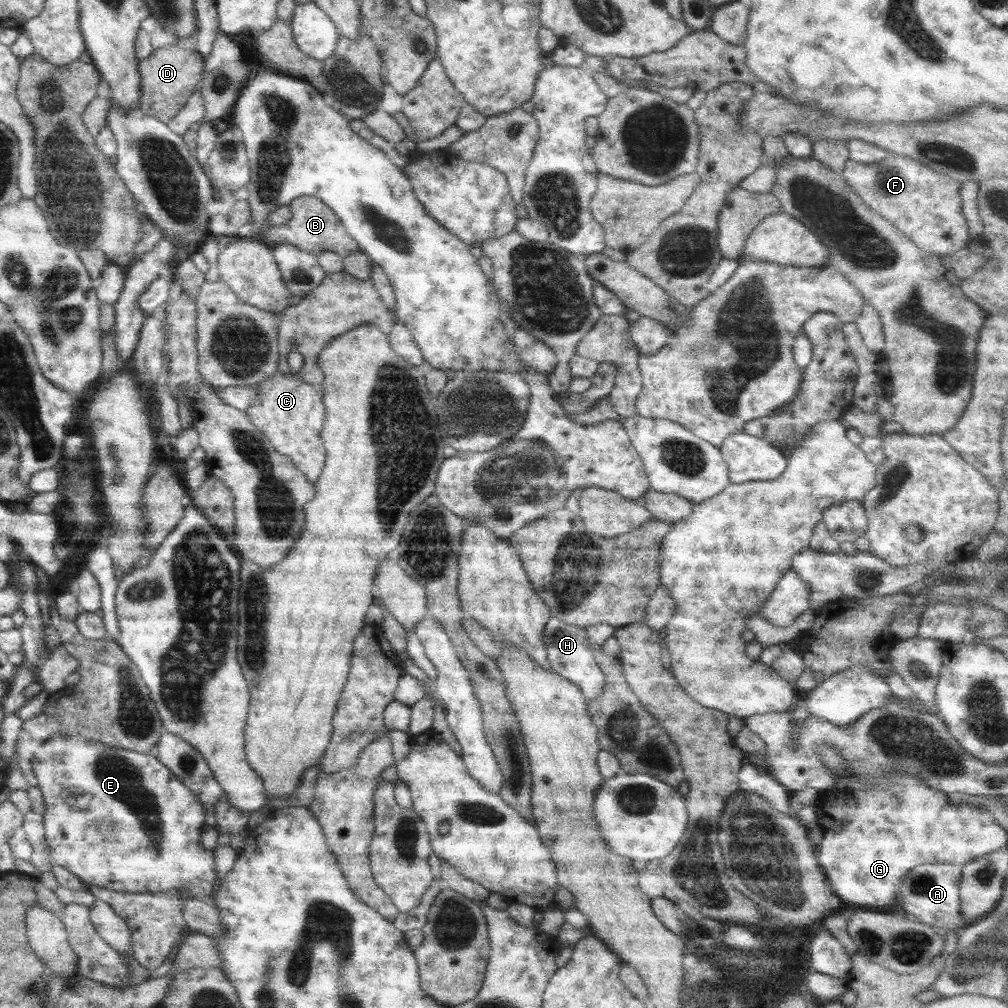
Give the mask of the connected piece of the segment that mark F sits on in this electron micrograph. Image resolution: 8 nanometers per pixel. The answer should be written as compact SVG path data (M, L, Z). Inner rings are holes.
M889 153L889 157L872 164L856 163L848 159L841 174L852 190L874 212L901 230L918 248L940 256L966 248L972 239L962 209L960 182L950 176L932 172L908 156Z

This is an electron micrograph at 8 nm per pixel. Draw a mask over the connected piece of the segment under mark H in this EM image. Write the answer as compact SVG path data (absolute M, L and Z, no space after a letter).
M551 616L545 626L543 643L552 669L574 683L582 691L586 700L595 699L600 693L603 693L605 674L596 663L594 653L591 651L592 642L585 628L568 624Z

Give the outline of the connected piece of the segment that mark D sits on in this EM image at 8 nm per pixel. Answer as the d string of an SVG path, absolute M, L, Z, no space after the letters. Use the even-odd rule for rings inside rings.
M177 45L153 49L152 55L138 60L137 64L140 77L142 77L140 110L143 114L154 116L166 125L185 106L189 96L198 88L203 73L206 71L205 58L199 52Z

